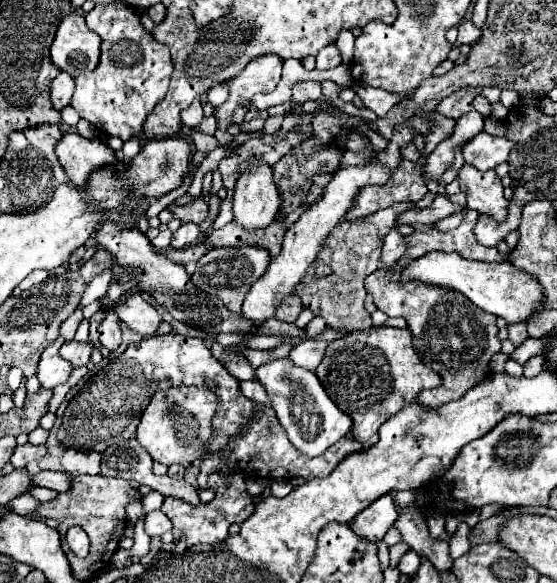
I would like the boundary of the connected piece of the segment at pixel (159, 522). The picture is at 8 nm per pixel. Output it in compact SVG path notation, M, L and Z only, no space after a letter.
M152 511L152 513L148 513L146 515L146 521L144 521L144 531L150 535L150 537L154 537L154 535L164 535L166 531L170 531L172 529L172 523L170 523L170 519L162 513L162 511Z

